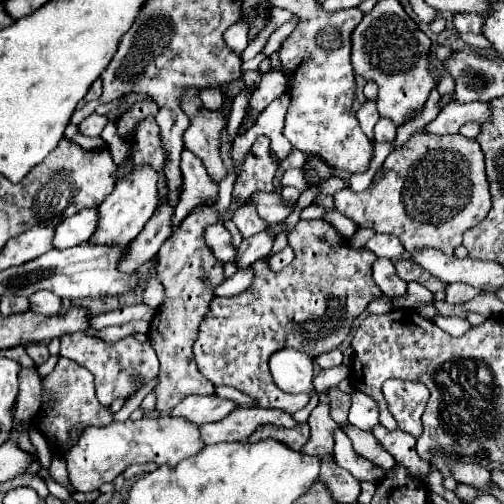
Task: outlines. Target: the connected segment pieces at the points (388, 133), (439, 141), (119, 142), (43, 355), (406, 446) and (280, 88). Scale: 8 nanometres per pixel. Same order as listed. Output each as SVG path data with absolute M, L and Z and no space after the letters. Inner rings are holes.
M381 117L379 123L375 125L375 139L373 141L375 143L391 143L395 139L395 135L397 135L397 127L389 119Z
M417 131L401 149L395 149L385 159L381 183L371 185L363 193L351 193L351 189L341 189L339 193L335 193L335 205L343 215L357 221L359 227L371 227L377 233L397 235L407 251L413 251L417 247L437 247L451 255L455 247L461 245L463 233L475 227L481 219L485 219L491 207L489 185L485 179L483 151L477 139L467 139L459 133L437 137L437 135L425 135ZM437 177L443 177L445 189L439 189Z
M109 123L109 125L103 129L101 137L107 141L107 145L111 145L111 155L113 155L113 159L115 159L115 163L123 167L125 161L127 161L127 157L129 157L129 153L133 151L133 147L131 147L127 141L123 141L123 139L113 131L113 123Z
M31 343L31 345L27 345L27 355L29 355L37 365L41 365L41 363L45 363L45 361L49 359L47 345L45 345L45 343Z
M375 425L371 429L371 433L381 441L383 447L393 455L397 463L403 465L411 474L425 482L431 465L417 455L413 435L407 435L405 431L387 431L381 425Z
M279 71L265 73L259 87L253 91L251 111L255 111L255 115L257 115L259 111L265 109L265 105L269 105L273 99L277 99L283 93L285 93L285 75Z

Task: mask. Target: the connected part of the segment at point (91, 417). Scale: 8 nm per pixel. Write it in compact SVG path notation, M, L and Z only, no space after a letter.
M59 357L59 363L55 365L53 373L43 377L43 399L39 417L35 417L33 427L43 433L47 443L65 457L71 449L71 433L73 427L99 427L113 423L113 411L109 407L103 407L95 395L93 375L91 371L79 367L75 361L69 361L65 357Z

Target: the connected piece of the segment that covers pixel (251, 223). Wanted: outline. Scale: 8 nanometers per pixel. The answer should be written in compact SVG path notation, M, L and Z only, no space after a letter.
M247 203L247 207L237 209L237 213L233 215L233 223L239 227L243 237L251 237L267 227L267 221L259 219L259 215L257 215L255 207L251 207L251 203Z

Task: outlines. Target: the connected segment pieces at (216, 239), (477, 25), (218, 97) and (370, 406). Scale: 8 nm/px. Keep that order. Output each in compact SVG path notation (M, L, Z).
M215 223L215 225L209 225L207 231L205 231L205 239L207 239L207 245L211 247L213 255L221 261L221 263L235 263L235 247L231 243L231 235L229 231L221 225L221 223Z
M475 13L453 15L453 25L459 33L483 33L483 23L485 23L485 17Z
M203 89L203 91L199 91L199 99L203 101L203 105L207 109L219 109L219 105L223 103L223 95L217 89Z
M355 391L349 411L349 423L358 428L367 427L367 424L377 423L376 419L379 419L379 405L375 403L375 399L363 395L363 391Z

